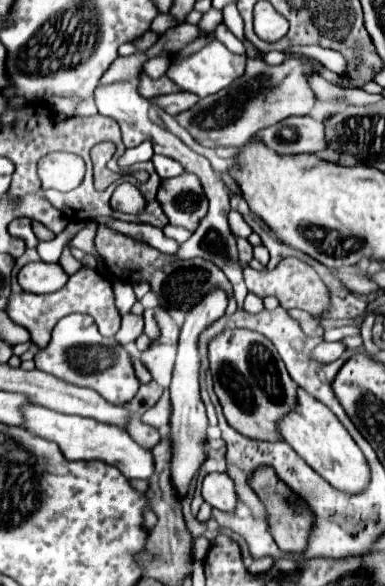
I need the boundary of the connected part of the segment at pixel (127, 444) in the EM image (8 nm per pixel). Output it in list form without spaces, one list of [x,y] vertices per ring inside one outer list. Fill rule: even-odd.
[[[27,406],[27,424],[23,424],[29,432],[35,432],[37,436],[43,436],[47,440],[53,440],[59,444],[63,456],[67,460],[103,460],[107,464],[117,466],[123,476],[129,480],[141,478],[149,480],[155,472],[155,458],[149,448],[139,446],[123,428],[115,428],[111,424],[101,424],[93,418],[83,418],[83,416],[71,416],[71,414],[61,414],[43,406]]]

